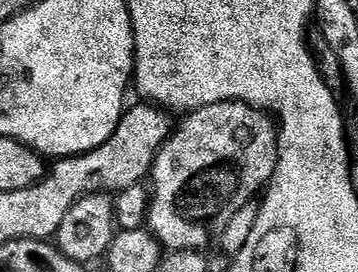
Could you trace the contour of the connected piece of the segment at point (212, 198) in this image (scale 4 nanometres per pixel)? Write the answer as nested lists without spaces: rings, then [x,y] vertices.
[[[236,100],[218,102],[205,108],[198,108],[194,112],[187,113],[181,120],[184,121],[181,124],[179,121],[175,125],[172,135],[165,140],[159,154],[156,156],[156,161],[152,163],[152,171],[150,173],[152,192],[150,188],[150,203],[146,213],[146,228],[147,231],[151,232],[160,241],[161,245],[168,252],[200,252],[204,250],[204,247],[211,240],[213,243],[220,233],[226,230],[226,226],[230,226],[230,218],[234,218],[234,214],[238,214],[238,210],[242,210],[248,204],[253,203],[267,189],[268,181],[276,174],[278,128],[269,113],[262,112],[259,108],[252,108],[248,104],[239,104]]]

